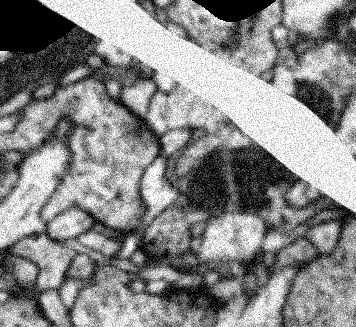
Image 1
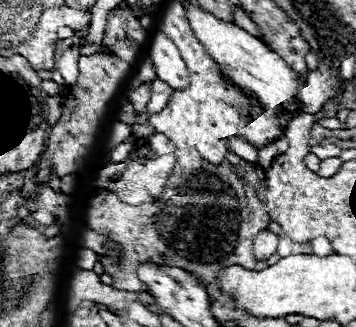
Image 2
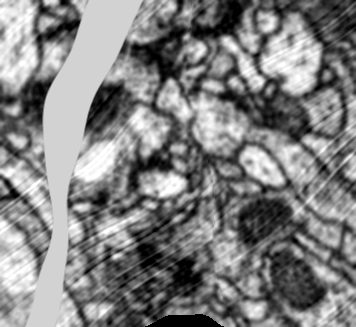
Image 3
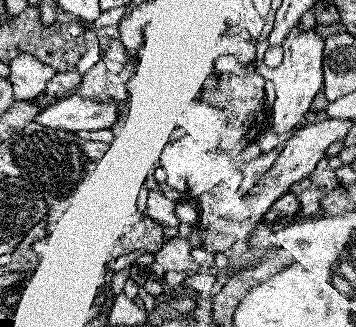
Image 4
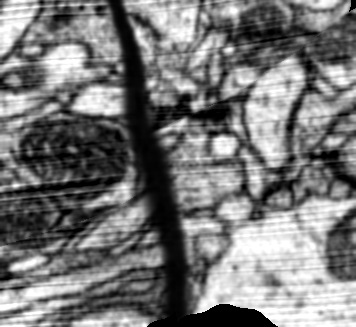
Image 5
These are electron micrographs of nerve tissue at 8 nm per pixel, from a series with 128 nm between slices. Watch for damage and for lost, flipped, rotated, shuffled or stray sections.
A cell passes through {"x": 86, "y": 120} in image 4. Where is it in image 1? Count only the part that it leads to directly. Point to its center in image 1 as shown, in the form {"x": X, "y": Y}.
{"x": 65, "y": 227}

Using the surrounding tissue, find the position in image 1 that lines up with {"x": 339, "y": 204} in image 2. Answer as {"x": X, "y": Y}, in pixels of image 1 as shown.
{"x": 229, "y": 30}

